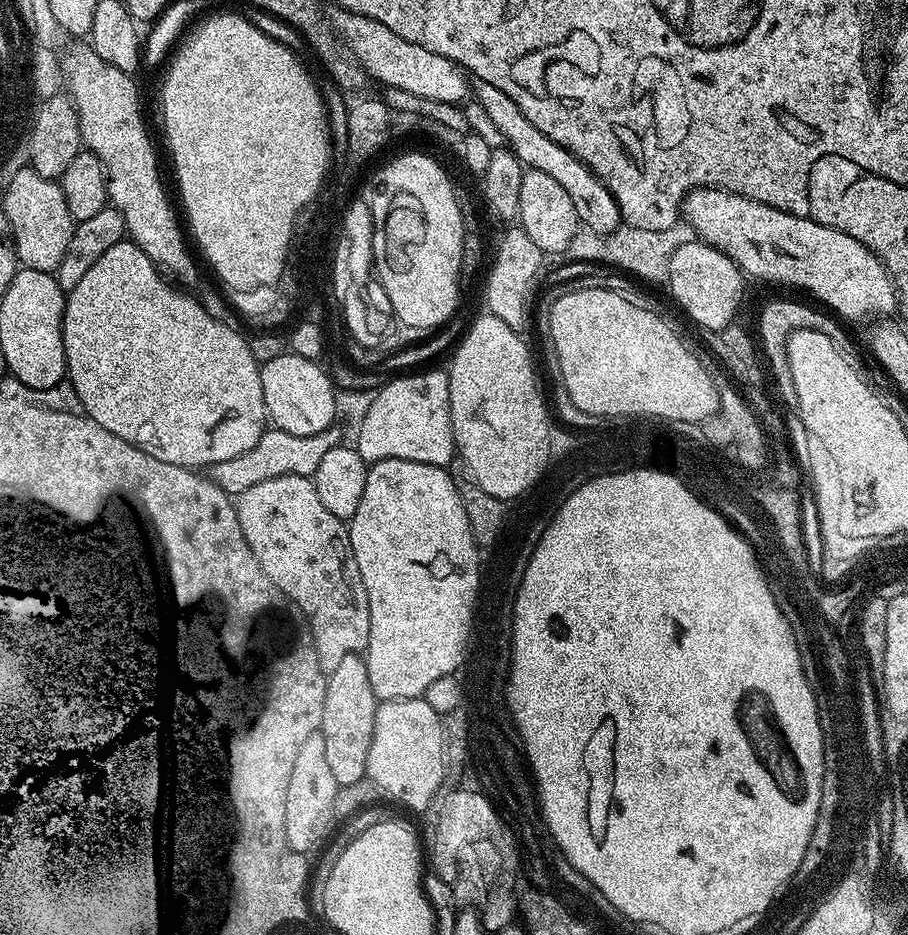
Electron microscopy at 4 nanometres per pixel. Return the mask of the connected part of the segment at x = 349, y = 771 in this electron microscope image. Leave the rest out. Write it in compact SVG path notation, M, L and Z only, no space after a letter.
M363 655L347 656L334 666L334 670L327 673L328 685L326 686L326 702L322 710L322 722L320 727L326 742L326 757L330 762L331 773L338 784L353 784L365 779L368 770L368 755L370 754L370 742L374 738L374 718L378 701L374 690L370 686L370 674L368 673L368 662Z

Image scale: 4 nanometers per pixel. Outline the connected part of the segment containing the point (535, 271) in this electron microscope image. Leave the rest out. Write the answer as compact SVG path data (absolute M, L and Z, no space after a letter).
M513 228L500 240L500 249L496 252L496 261L488 272L488 308L491 315L497 316L506 326L524 330L528 324L528 307L532 304L532 295L536 292L536 283L540 280L540 267L546 260L546 254L530 242L523 228Z

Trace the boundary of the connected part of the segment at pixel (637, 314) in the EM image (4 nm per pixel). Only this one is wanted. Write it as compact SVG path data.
M581 290L579 294L570 294L566 298L551 301L552 309L548 312L548 336L552 339L552 348L556 351L555 367L560 370L562 379L569 391L570 400L575 408L584 411L586 415L598 415L601 418L619 418L622 415L634 415L641 412L643 416L657 417L664 422L684 420L688 424L707 421L709 416L715 416L720 406L720 395L716 389L714 376L704 369L704 364L676 337L676 332L664 320L659 320L648 308L635 304L632 300L620 296L619 291L610 290Z

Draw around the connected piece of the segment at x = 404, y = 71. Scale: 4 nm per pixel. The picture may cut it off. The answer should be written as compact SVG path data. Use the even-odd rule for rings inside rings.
M333 7L330 12L330 23L337 36L341 37L357 62L364 67L365 73L372 76L384 88L406 90L409 94L418 94L418 98L434 98L434 102L446 102L457 106L463 105L470 96L470 80L460 65L450 58L442 58L442 54L434 54L434 50L422 50L422 46L414 46L414 42L406 42L406 38L398 38L394 30L382 26L382 22L374 22L362 14L347 12L344 8Z

